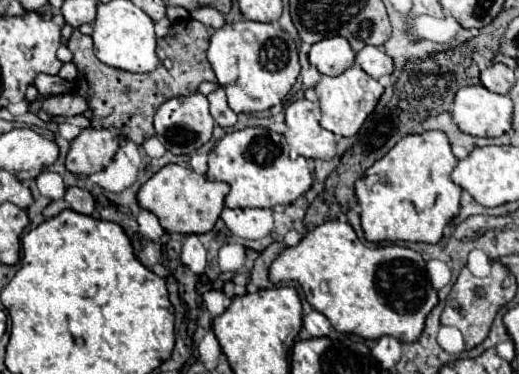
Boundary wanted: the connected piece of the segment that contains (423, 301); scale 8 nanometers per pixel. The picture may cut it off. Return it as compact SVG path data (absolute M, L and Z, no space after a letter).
M326 220L326 222L322 222L322 224L316 226L314 230L306 232L304 238L302 238L296 246L286 248L286 250L272 262L272 266L270 266L270 280L272 280L274 284L278 284L278 282L290 282L290 280L292 280L292 282L298 282L298 284L302 286L302 290L304 290L304 294L306 294L310 306L316 308L318 312L322 312L338 332L356 334L356 336L366 338L366 340L378 340L380 336L394 336L394 338L398 338L400 342L416 342L416 340L420 338L422 330L424 330L424 320L426 320L426 316L428 316L430 310L438 304L438 294L436 294L436 290L432 288L432 284L428 282L426 262L422 260L422 256L420 256L418 252L414 252L414 250L410 250L410 248L406 248L406 246L396 246L396 244L378 246L378 248L368 248L368 246L364 246L364 244L358 240L358 236L356 236L356 232L352 230L352 226L350 226L348 222L340 222L340 220Z

